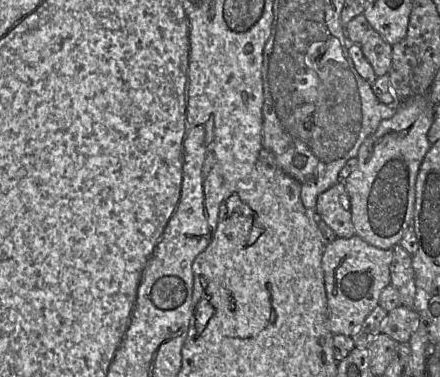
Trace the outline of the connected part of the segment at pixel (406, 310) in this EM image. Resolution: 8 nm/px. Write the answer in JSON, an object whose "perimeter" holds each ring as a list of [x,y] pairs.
{"perimeter":[[[398,306],[388,312],[382,323],[381,334],[387,335],[399,343],[410,341],[420,323],[420,314],[416,308]]]}

